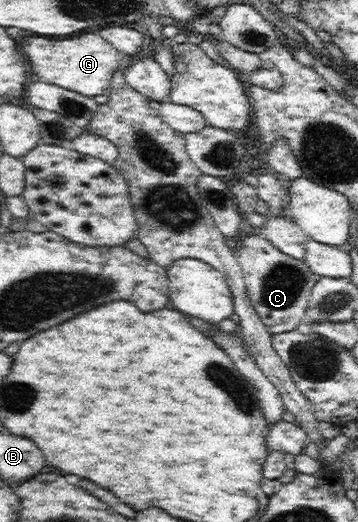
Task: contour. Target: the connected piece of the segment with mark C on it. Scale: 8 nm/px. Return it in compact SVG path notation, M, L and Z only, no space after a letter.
M263 234L242 238L236 259L241 264L242 276L256 314L267 325L271 334L292 331L306 318L312 289L318 277L311 272L304 259L296 259L275 248Z

